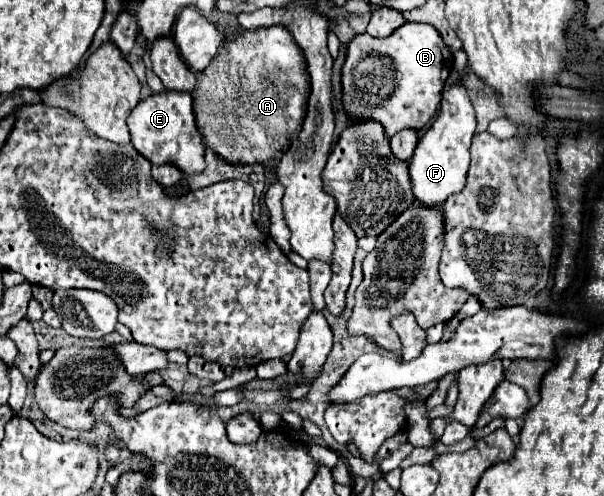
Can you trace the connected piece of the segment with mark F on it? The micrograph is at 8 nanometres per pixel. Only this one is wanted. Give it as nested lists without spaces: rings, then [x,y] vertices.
[[[464,51],[454,53],[454,69],[460,73],[460,79],[456,85],[452,85],[450,89],[444,91],[440,115],[418,139],[414,155],[410,157],[410,183],[414,189],[414,199],[420,207],[444,205],[444,201],[450,195],[462,191],[462,187],[466,183],[466,173],[468,173],[468,165],[470,165],[470,145],[472,145],[472,137],[476,133],[476,117],[474,117],[474,107],[468,99],[466,87],[462,83],[464,69],[466,69],[466,53]]]

